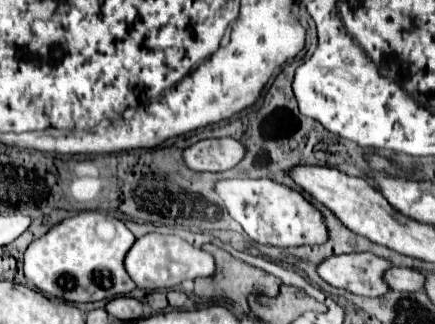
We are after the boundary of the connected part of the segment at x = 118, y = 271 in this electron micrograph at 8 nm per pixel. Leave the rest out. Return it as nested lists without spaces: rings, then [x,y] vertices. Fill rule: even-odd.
[[[82,211],[54,225],[46,235],[28,245],[24,253],[24,275],[38,291],[68,303],[90,303],[128,295],[136,285],[124,269],[124,257],[134,241],[136,237],[120,219],[100,211]]]

